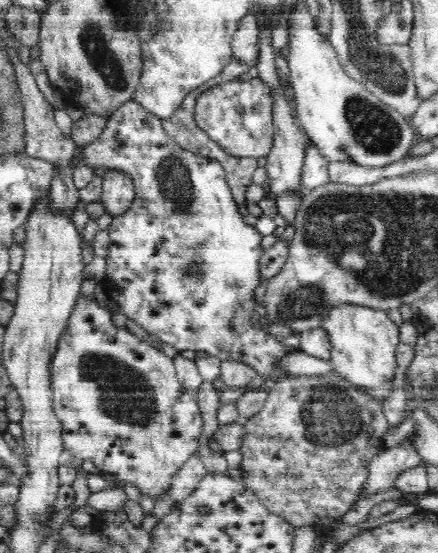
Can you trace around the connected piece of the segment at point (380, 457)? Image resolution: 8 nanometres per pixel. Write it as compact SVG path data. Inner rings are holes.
M413 437L398 447L383 449L368 465L368 479L365 480L362 495L376 493L394 487L400 473L422 464L422 457L414 446Z

